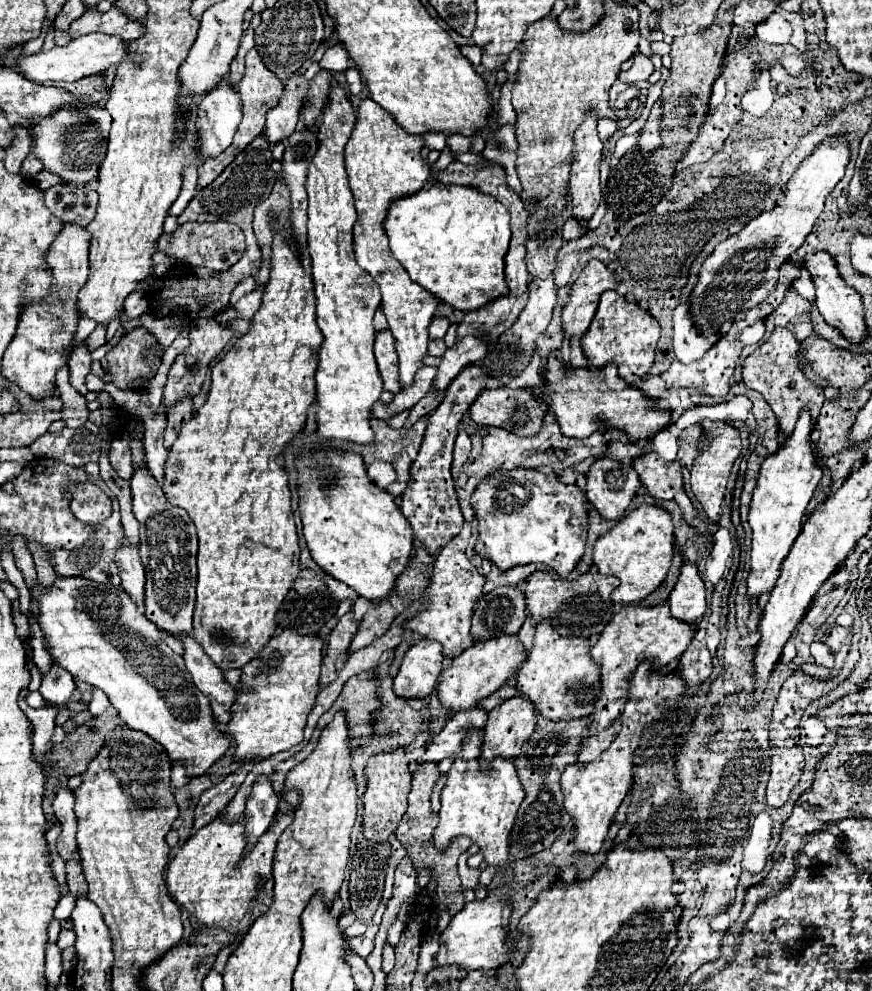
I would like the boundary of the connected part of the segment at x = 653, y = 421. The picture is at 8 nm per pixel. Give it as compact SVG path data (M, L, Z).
M548 358L548 374L542 390L534 390L534 396L544 400L558 418L560 430L570 438L586 438L602 428L620 428L630 440L652 438L670 420L670 412L658 410L650 398L646 398L636 386L626 384L618 376L618 368L608 364L602 370L566 370L556 358Z

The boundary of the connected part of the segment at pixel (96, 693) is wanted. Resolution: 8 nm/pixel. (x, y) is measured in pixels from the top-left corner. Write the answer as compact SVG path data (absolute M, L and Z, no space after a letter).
M94 687L92 689L92 700L88 704L88 710L97 717L102 714L108 706L110 706L110 702L104 692Z

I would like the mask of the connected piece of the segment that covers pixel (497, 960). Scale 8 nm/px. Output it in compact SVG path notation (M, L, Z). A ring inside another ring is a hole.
M486 896L484 900L468 902L458 914L454 914L448 928L440 934L440 950L434 956L436 966L458 966L466 972L472 970L496 970L504 962L508 962L508 948L506 942L508 934L508 918L510 918L512 904L508 900L498 900L492 896Z

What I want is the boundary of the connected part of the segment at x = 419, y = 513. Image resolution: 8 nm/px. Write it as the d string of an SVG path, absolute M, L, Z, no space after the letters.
M470 364L450 382L442 404L428 416L428 426L426 426L422 448L410 466L412 480L402 494L400 510L412 524L416 540L420 540L430 554L436 554L442 546L446 546L460 532L464 524L456 490L454 490L454 482L452 482L452 474L450 474L452 450L454 450L454 440L458 436L458 424L462 416L466 414L466 410L470 408L470 404L484 390L486 380L490 380L490 376L480 376L480 366Z

